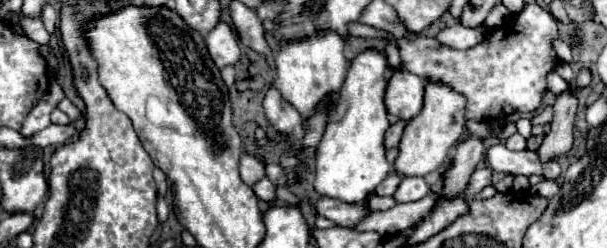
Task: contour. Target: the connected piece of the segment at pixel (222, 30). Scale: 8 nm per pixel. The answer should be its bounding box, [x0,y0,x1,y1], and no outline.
[206,22,240,68]

